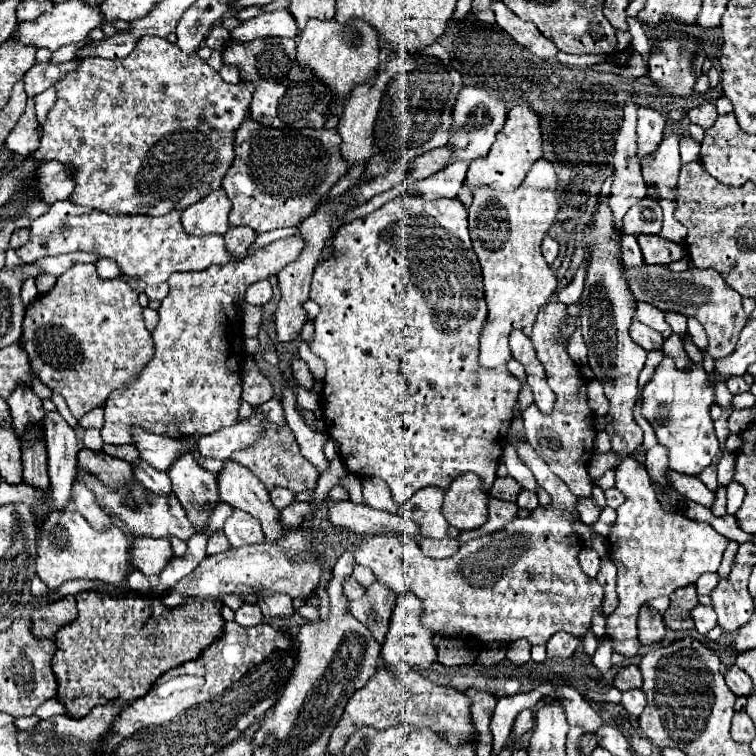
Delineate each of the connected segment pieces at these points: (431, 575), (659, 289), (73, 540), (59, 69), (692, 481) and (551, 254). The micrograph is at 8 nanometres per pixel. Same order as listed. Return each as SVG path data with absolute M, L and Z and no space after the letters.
M517 442L515 448L521 460L535 474L537 484L549 488L547 492L551 496L551 504L537 506L527 518L515 518L511 520L511 524L505 524L505 528L495 534L467 542L457 550L455 556L443 560L423 556L415 539L409 541L409 536L399 534L365 536L353 546L355 562L367 566L383 586L393 590L397 596L413 592L421 600L421 624L431 632L469 636L483 644L509 644L519 638L525 638L529 644L547 644L547 640L557 632L567 632L577 638L583 638L591 626L593 614L603 614L605 592L601 584L595 578L589 578L579 564L579 552L583 548L583 542L573 528L573 522L579 520L579 498L571 494L567 484L563 484L563 480L559 480L547 468L547 464L535 454L535 450L527 442Z
M643 264L639 268L623 268L623 278L627 278L627 284L631 288L631 294L637 300L635 318L653 330L659 330L661 336L671 336L673 330L665 322L663 312L679 312L683 316L697 318L699 324L705 328L709 346L707 352L711 358L723 358L731 354L737 346L739 334L743 326L747 324L747 316L741 308L741 296L727 288L727 282L715 272L715 268L689 268L687 272L671 272L667 266L659 264Z
M75 510L51 512L39 532L37 544L37 574L49 592L57 592L59 586L69 580L97 580L121 586L129 574L129 538L115 526L97 532Z
M77 60L71 62L45 62L45 64L35 64L27 74L25 74L25 92L29 98L37 96L39 92L51 88L55 84L55 80L61 80L63 74L67 74L69 70L77 68Z
M667 472L667 480L685 498L689 498L693 502L699 502L699 504L703 504L707 508L711 508L711 504L715 500L715 494L711 490L707 490L707 486L699 478L677 474L677 472Z
M545 236L545 238L543 238L543 244L541 244L541 252L543 252L543 258L545 258L545 262L547 262L547 264L551 264L551 262L557 258L559 244L557 244L553 238Z

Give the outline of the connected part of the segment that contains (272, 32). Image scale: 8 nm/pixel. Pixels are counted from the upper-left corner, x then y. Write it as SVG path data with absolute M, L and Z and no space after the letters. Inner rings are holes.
M275 10L259 14L251 20L241 22L233 32L231 40L235 42L251 42L257 38L267 36L279 36L279 38L295 38L297 36L297 24L293 16L287 10Z

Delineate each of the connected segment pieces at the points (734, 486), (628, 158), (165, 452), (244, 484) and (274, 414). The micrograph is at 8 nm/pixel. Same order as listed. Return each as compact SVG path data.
M731 482L727 486L727 514L733 516L739 510L743 498L745 498L745 488L741 484L737 484L737 482Z
M627 100L625 104L625 118L621 124L621 132L617 136L615 144L615 156L613 156L613 170L615 170L615 180L611 186L611 212L615 214L615 232L619 234L617 228L621 228L621 220L625 212L639 202L641 198L647 196L645 182L641 178L639 170L639 158L637 158L637 106Z
M131 428L131 436L135 436L137 450L139 450L139 454L143 456L143 460L147 460L147 462L149 462L155 470L159 470L159 472L169 472L171 464L173 464L179 456L191 452L193 446L195 446L195 441L199 438L199 436L196 436L197 438L185 442L185 440L177 440L177 438L169 438L169 436L155 436L155 434L151 434L151 432L143 432L143 428Z
M227 460L225 470L219 474L219 494L223 502L255 516L261 522L263 534L269 542L279 542L287 532L299 528L287 528L279 522L281 512L269 504L271 500L267 488L263 488L263 484L259 484L247 468L233 460Z
M271 398L269 402L265 402L265 404L261 404L259 406L259 412L267 412L267 418L271 420L271 422L275 422L275 424L285 424L285 414L283 414L283 406L281 406L281 402L279 400L275 400L275 398Z

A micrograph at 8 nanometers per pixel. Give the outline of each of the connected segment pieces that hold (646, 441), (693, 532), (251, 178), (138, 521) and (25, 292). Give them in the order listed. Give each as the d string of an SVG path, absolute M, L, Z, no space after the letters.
M638 395L635 408L633 409L633 416L637 424L643 430L643 446L649 450L657 444L657 436L655 436L655 430L651 428L651 424L643 417L641 413L642 395Z
M631 456L625 458L615 472L615 486L625 494L625 504L617 508L617 522L607 538L617 566L619 594L617 610L607 616L607 636L615 652L633 658L639 650L639 608L655 596L669 596L677 588L695 584L705 572L717 572L729 540L717 534L709 524L689 520L679 512L665 512L655 496L647 470Z
M251 116L245 118L241 128L235 134L235 162L223 178L223 190L233 202L229 214L229 226L249 226L257 234L269 232L275 228L295 226L299 220L307 218L315 204L339 182L347 172L347 164L339 154L339 134L337 130L309 130L305 136L295 136L299 130L275 130L257 124Z
M79 470L77 476L79 476L79 480L81 480L87 488L91 488L91 490L95 492L99 504L101 504L111 516L119 518L119 522L121 522L123 526L127 526L133 536L153 536L153 538L177 536L179 540L187 542L187 540L195 534L195 528L193 528L191 522L187 520L187 514L185 514L183 506L179 504L179 500L177 500L175 496L155 496L151 490L143 488L141 484L135 484L133 488L127 488L127 492L133 494L133 498L135 498L135 502L137 502L137 508L131 510L131 508L127 508L127 506L121 504L123 496L125 496L125 490L111 490L111 488L107 488L105 484L101 484L95 476L91 476L91 474L85 472L85 470Z
M27 278L25 282L23 282L23 288L21 288L21 298L23 298L23 304L25 306L29 306L33 300L35 300L35 296L37 296L39 292L37 292L37 286L35 286L35 280L33 278Z

